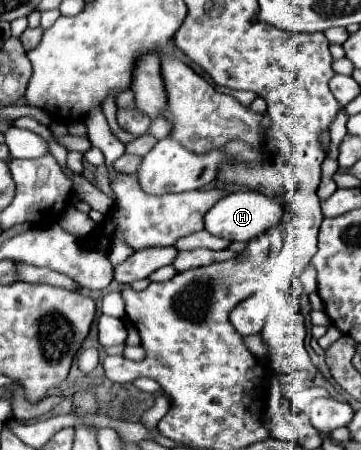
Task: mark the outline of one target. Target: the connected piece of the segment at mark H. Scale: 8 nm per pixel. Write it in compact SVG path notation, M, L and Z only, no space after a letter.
M231 192L229 196L221 198L207 214L205 214L205 230L211 232L213 236L225 238L225 240L239 240L239 242L249 242L251 238L257 238L259 234L267 232L271 226L279 226L291 216L291 212L285 206L283 194L279 198L267 198L265 194L259 192Z

